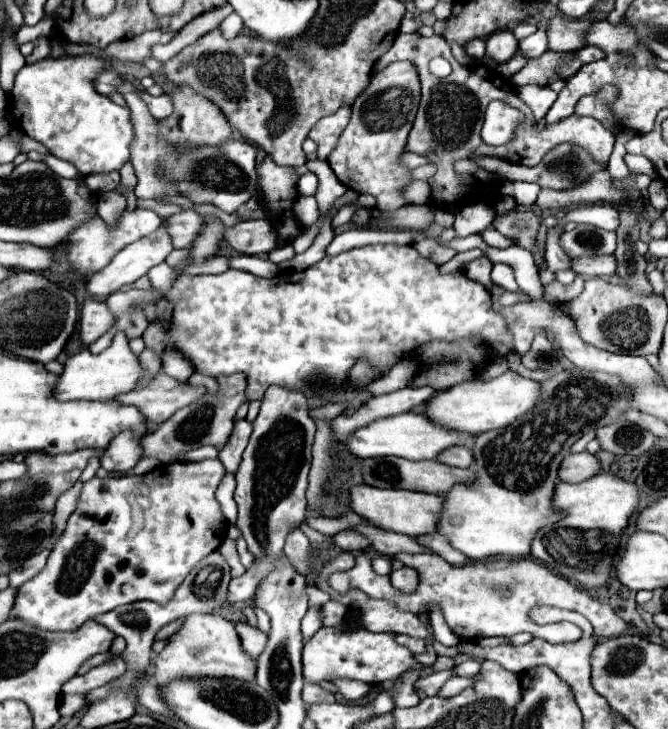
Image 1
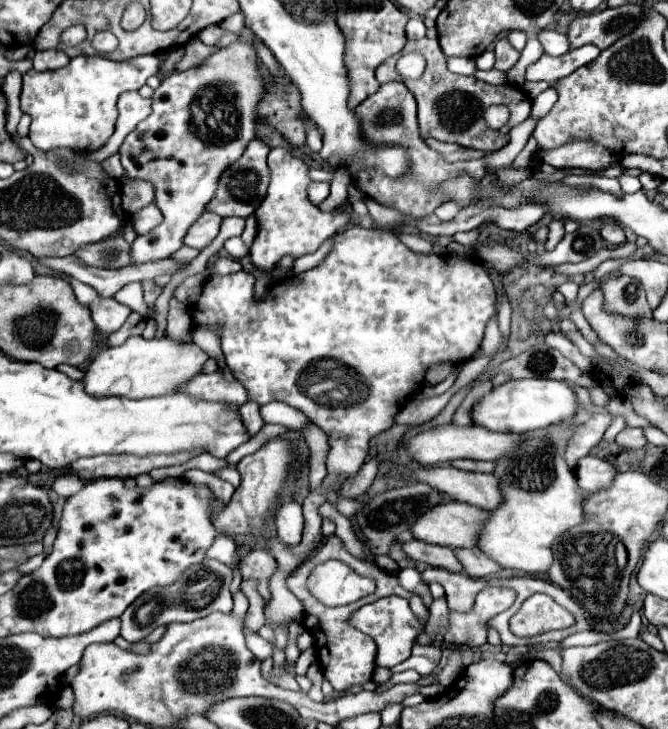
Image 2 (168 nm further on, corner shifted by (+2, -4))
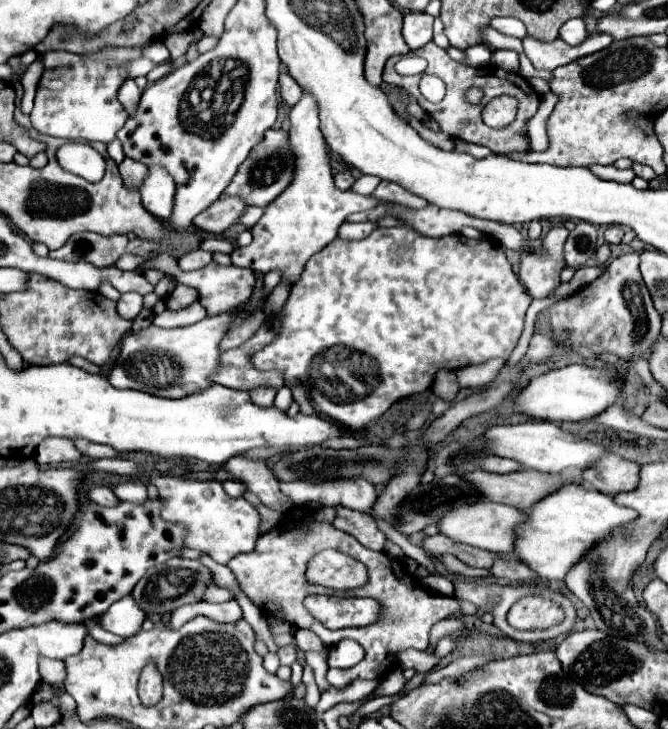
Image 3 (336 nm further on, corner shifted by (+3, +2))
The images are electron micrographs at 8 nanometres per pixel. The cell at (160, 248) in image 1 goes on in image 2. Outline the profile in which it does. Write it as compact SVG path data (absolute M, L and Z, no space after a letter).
M244 26L230 46L214 52L198 68L166 76L152 94L150 116L122 142L120 156L126 174L154 184L156 204L164 214L160 226L134 240L132 258L136 264L170 258L182 248L188 228L206 212L208 202L214 198L218 176L256 138L260 124L258 102L266 94L266 80L258 66L254 42L254 32Z

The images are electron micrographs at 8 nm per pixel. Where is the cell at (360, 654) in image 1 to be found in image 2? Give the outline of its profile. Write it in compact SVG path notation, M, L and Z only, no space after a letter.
M388 596L382 600L380 626L382 626L382 632L376 636L376 644L378 644L376 666L392 668L410 656L416 634L420 632L420 622L412 614L404 598Z

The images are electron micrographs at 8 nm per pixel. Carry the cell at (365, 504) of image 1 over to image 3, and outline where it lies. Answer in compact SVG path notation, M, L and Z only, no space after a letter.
M475 502L475 504L459 506L459 508L445 512L439 518L437 528L441 534L447 534L455 542L469 544L469 546L483 548L483 550L497 552L497 554L499 552L509 554L509 552L513 552L513 544L515 544L513 528L523 520L525 520L525 516L517 508L511 508L505 504L495 504L495 502Z

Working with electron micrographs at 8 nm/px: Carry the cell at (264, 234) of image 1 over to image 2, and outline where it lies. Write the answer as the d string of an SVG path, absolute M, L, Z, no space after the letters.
M230 238L226 244L224 244L224 250L234 256L234 258L244 258L248 256L248 246L240 240L240 238Z

